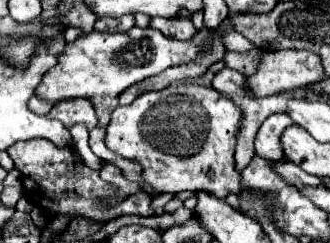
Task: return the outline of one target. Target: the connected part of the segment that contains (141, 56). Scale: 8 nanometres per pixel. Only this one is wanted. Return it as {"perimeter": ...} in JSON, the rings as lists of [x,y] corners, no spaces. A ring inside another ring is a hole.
{"perimeter":[[[133,27],[127,33],[117,33],[117,31],[101,33],[93,29],[91,33],[81,35],[71,43],[65,43],[65,49],[59,53],[57,65],[51,71],[47,71],[35,94],[41,99],[49,97],[45,101],[49,101],[51,105],[55,105],[57,101],[77,99],[77,97],[89,99],[97,111],[99,125],[107,127],[113,109],[119,105],[117,95],[121,95],[127,87],[147,77],[159,75],[167,67],[193,61],[197,53],[209,49],[209,45],[211,45],[209,29],[201,29],[191,41],[169,39],[151,27],[149,29]],[[121,81],[123,81],[123,87],[121,87]]]}

